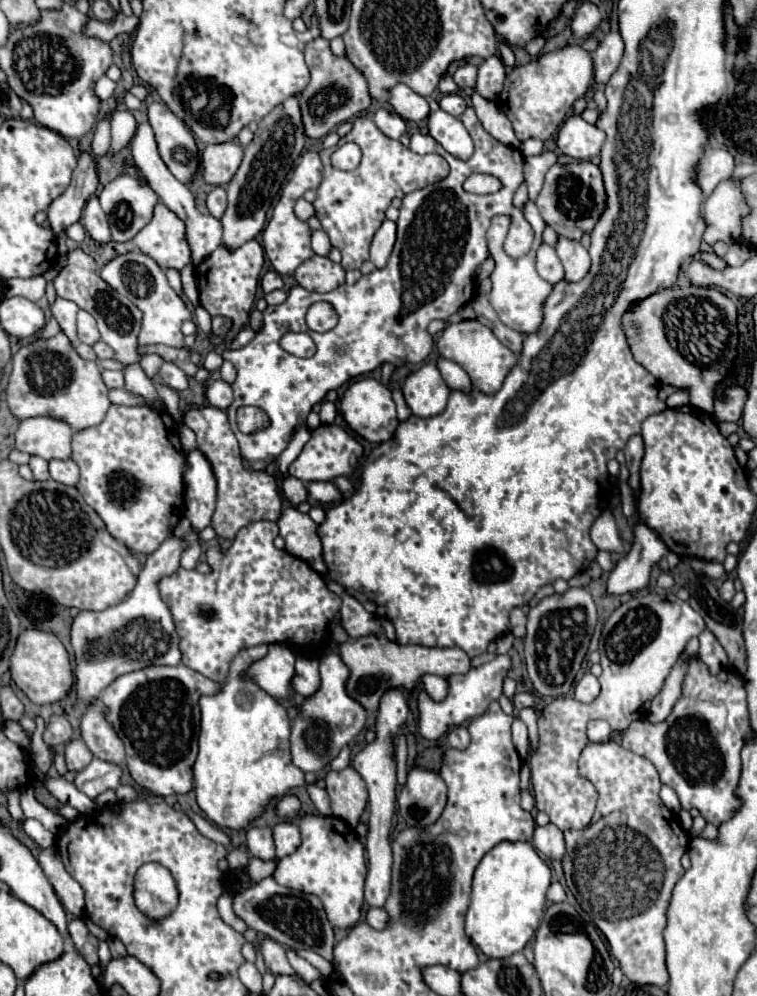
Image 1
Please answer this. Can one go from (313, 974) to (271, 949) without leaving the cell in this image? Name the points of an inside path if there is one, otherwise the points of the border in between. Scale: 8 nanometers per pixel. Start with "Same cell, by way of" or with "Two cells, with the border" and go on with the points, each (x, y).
Two cells, with the border (286, 948), (287, 959), (289, 960), (291, 967), (298, 973), (298, 976)

